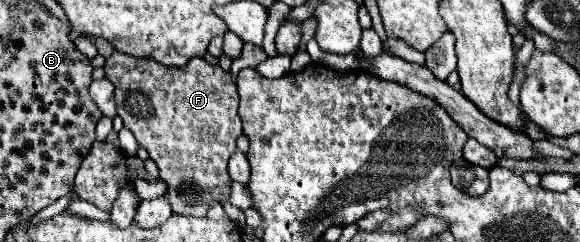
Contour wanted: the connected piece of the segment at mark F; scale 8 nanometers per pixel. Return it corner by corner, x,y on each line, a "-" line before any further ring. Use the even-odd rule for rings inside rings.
114,51
112,57
108,57
106,65
104,65
104,71
106,71
106,79
114,83
116,91
114,91
114,97
116,97
116,105
118,105
118,115
122,117
124,121
124,127
130,129
136,137
136,141
150,153
150,159
158,165
160,169
160,181
166,183
166,199
172,207
172,213
176,215
190,215
190,217
204,217
206,211
214,205
214,203
222,203
224,199
228,199
230,195
230,185
232,185
232,179
228,175
228,159
232,157
232,153
236,151
236,139
242,135
242,123
240,123
240,117
238,117
238,89
232,81
232,75
230,73
224,73
220,65
210,65
208,61
204,61
202,57
194,57
192,61
188,61
184,67
164,67
152,59
138,59
138,57
132,57
132,55
126,55
126,53
120,53
120,51

